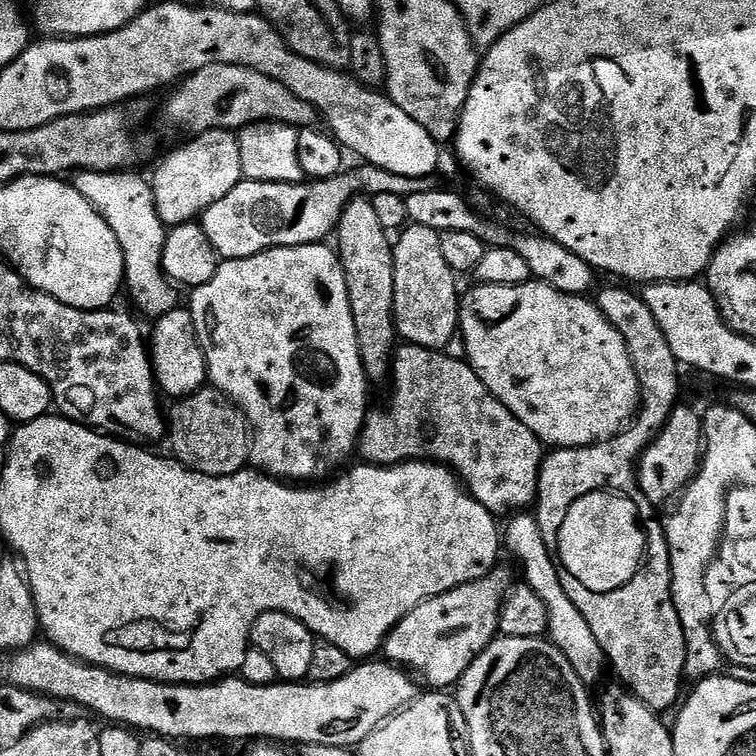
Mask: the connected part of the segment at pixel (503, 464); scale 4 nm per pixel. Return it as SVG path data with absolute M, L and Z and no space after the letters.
M401 343L390 361L392 397L388 408L373 407L364 419L358 441L358 456L372 466L391 466L405 462L435 462L452 469L462 481L468 493L486 510L493 514L511 513L513 510L528 510L535 505L540 464L546 455L545 445L534 433L478 378L472 365L464 360L447 356L444 350L423 348L417 344Z

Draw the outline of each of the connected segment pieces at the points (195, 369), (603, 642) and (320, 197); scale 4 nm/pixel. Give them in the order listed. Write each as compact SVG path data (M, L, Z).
M177 306L153 324L156 325L152 328L152 340L150 336L150 359L157 389L165 397L168 395L171 398L183 398L205 387L208 367L204 361L204 352L200 349L200 339L191 311L187 307Z
M558 567L558 578L562 581L562 590L570 594L574 606L578 606L590 630L594 630L594 638L598 638L598 646L602 646L609 665L613 665L616 660L620 660L620 664L624 664L624 660L640 660L640 656L648 656L648 652L656 656L656 648L660 648L660 656L664 656L664 648L686 648L686 634L684 633L686 626L678 618L672 590L664 590L666 588L664 574L636 574L626 582L624 588L598 594L582 586L582 583L578 582L577 578L574 578L573 574L570 574L569 570L564 567Z
M361 163L360 168L345 170L328 180L294 184L271 184L243 179L226 198L214 202L198 223L208 239L208 245L221 261L245 260L271 248L306 246L327 241L336 231L342 210L351 200L378 194L412 196L412 180L390 174L373 164Z

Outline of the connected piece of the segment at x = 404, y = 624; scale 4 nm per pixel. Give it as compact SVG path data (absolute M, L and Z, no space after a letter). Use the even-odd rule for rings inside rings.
M497 566L480 580L471 580L454 590L423 600L398 622L398 626L394 626L394 630L390 630L384 639L383 659L415 674L421 681L424 679L429 689L451 689L460 683L474 658L497 639L500 609L513 584L511 574L503 566Z

